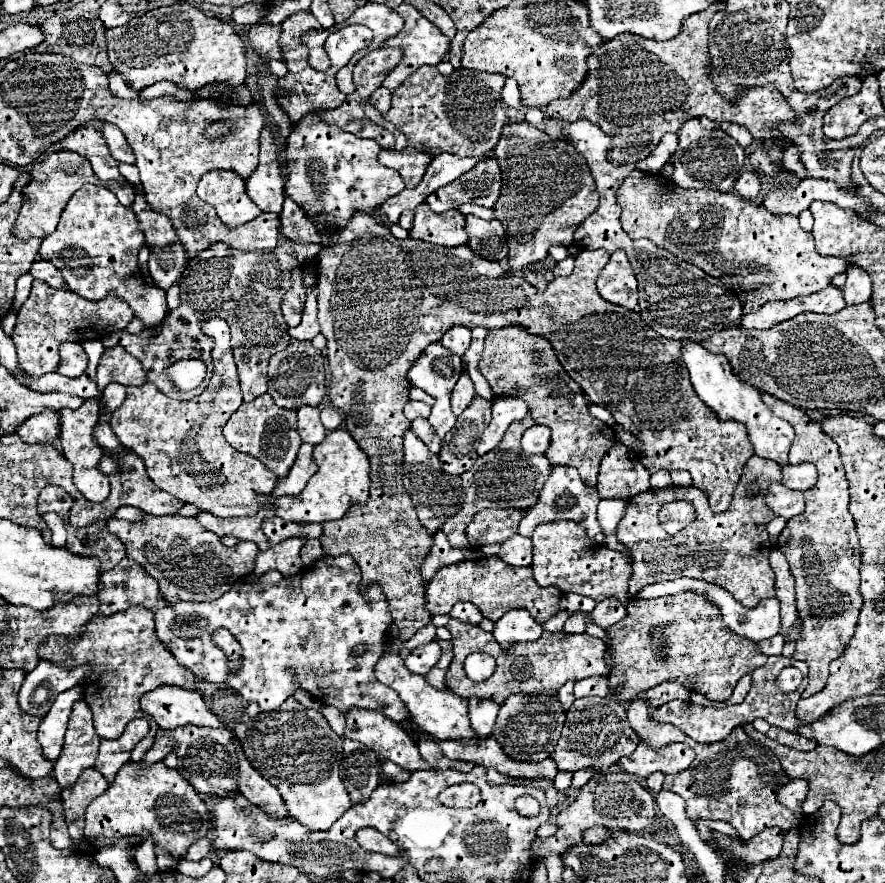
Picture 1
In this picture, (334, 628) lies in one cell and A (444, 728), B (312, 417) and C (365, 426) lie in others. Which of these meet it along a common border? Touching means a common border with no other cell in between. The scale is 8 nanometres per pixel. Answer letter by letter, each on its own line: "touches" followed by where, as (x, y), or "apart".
A: touches (390, 687)
B: apart
C: touches (360, 580)

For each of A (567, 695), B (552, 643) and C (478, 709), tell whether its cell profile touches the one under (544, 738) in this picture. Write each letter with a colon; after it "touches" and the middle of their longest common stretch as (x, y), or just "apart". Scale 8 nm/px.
A: touches (560, 704)
B: touches (528, 693)
C: touches (495, 720)

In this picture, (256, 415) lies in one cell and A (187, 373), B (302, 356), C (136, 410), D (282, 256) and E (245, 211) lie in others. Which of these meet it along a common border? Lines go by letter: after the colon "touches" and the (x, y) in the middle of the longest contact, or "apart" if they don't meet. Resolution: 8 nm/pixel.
A: apart
B: touches (279, 405)
C: touches (244, 451)
D: touches (255, 398)
E: apart

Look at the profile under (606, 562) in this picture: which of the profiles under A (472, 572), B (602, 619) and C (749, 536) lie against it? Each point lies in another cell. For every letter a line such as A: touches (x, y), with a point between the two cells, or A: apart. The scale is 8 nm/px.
A: touches (542, 585)
B: touches (614, 598)
C: touches (630, 578)

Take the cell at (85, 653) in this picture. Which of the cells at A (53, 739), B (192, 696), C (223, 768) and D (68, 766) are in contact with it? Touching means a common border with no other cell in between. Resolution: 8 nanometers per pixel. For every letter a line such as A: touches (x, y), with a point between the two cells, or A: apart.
A: touches (82, 691)
B: touches (153, 689)
C: touches (150, 747)
D: touches (92, 718)

